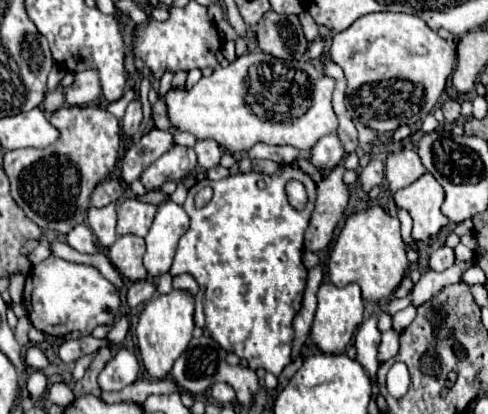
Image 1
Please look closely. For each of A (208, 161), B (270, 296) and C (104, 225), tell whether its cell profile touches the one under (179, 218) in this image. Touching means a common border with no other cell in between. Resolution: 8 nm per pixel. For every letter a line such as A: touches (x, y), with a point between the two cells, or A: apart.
A: apart
B: touches (180, 237)
C: apart

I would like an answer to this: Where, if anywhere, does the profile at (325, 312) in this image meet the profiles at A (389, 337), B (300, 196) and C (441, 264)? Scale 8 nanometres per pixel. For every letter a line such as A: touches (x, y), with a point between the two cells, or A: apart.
A: apart
B: apart
C: apart

